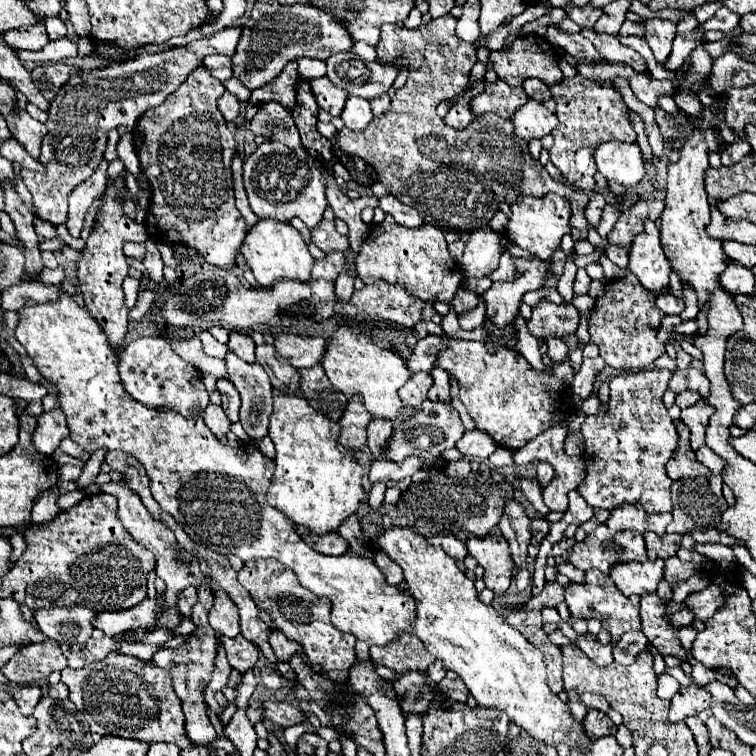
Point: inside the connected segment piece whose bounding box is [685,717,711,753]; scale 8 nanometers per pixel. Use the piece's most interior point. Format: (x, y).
(695, 724)

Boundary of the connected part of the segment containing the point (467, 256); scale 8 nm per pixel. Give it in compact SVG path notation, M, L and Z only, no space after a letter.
M489 225L475 229L465 245L461 259L461 271L465 277L485 277L493 273L501 257L501 233L493 231Z

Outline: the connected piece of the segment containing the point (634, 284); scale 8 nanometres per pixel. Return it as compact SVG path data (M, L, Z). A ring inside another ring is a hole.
M627 273L621 279L609 281L603 297L595 301L595 315L591 315L589 321L589 335L591 341L599 345L601 357L609 367L621 371L647 369L665 353L665 343L657 341L657 329L663 317L663 311L655 307L655 293L647 291L635 275Z

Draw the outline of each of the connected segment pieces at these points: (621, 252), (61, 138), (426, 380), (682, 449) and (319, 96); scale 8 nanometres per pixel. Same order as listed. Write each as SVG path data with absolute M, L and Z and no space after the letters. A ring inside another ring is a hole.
M607 245L605 255L611 259L611 263L615 263L621 269L627 269L627 255L629 249L627 247L615 247L615 245Z
M227 27L185 47L167 49L161 53L141 53L127 63L113 63L105 69L85 71L77 77L71 77L69 83L59 89L49 107L49 119L45 123L47 135L43 137L41 157L37 159L45 171L31 175L25 175L25 169L21 171L21 177L33 195L35 215L55 225L63 225L67 221L67 197L79 183L87 181L87 177L103 161L107 133L121 125L133 129L137 119L147 109L161 105L167 95L185 83L193 69L203 67L203 57L215 53L231 57L239 37L241 27Z
M415 373L415 375L411 375L411 379L399 389L399 397L403 399L405 405L417 407L417 405L421 405L421 403L427 399L427 391L429 391L431 383L433 383L431 375L427 375L427 373Z
M677 419L675 421L677 433L679 433L679 443L671 459L667 463L667 475L677 481L683 477L695 477L695 475L711 475L711 471L707 471L697 459L695 459L695 451L689 447L689 429L687 425Z
M319 77L311 81L311 91L319 103L321 109L325 109L327 113L331 113L331 117L339 117L343 107L345 107L345 99L347 99L347 91L335 87L327 77Z

